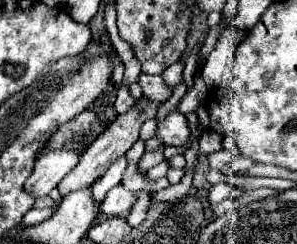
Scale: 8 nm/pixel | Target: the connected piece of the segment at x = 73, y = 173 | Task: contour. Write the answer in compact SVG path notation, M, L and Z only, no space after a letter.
M143 97L141 103L135 103L129 113L119 115L113 123L109 123L107 131L105 131L103 135L99 135L99 137L87 147L87 151L81 155L79 163L61 179L61 183L57 185L59 193L61 193L61 195L69 195L69 193L73 193L73 191L79 191L79 189L89 187L95 179L99 179L99 177L109 169L109 165L111 165L117 157L125 155L125 153L131 149L131 145L139 139L139 135L137 135L137 133L139 133L139 127L141 127L147 119L153 119L155 113L157 113L157 109L159 109L157 103L151 103L147 97Z

